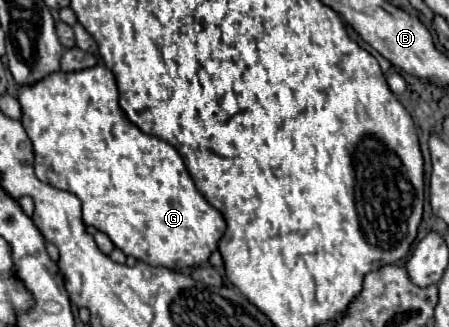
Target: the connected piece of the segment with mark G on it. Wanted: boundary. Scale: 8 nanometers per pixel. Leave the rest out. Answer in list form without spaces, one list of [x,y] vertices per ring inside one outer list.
[[[98,63],[76,73],[52,73],[48,81],[20,89],[18,101],[24,113],[22,125],[32,139],[36,153],[36,177],[56,189],[78,195],[86,225],[104,231],[118,249],[148,265],[176,271],[208,263],[208,257],[218,249],[218,241],[226,231],[222,213],[198,193],[180,153],[172,145],[142,133],[128,121],[118,105],[118,87],[110,69]]]

